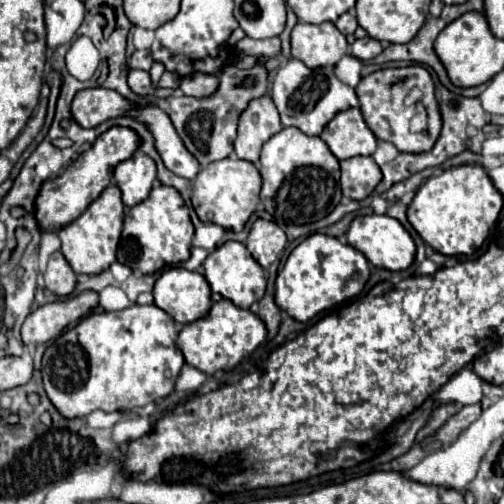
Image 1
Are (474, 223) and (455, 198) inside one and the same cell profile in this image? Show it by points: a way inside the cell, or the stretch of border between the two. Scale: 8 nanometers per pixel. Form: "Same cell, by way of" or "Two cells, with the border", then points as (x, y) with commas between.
Same cell, by way of (471, 206)

